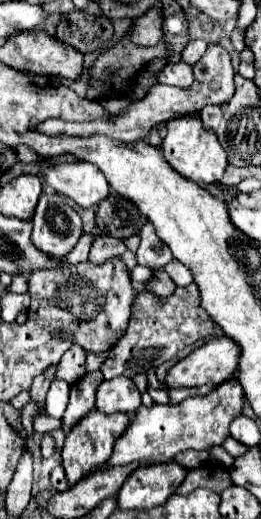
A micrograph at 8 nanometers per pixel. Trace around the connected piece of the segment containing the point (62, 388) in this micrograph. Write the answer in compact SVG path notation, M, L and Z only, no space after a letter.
M52 380L50 390L46 394L46 414L52 418L62 418L64 410L68 406L68 394L70 394L70 386L64 380Z

